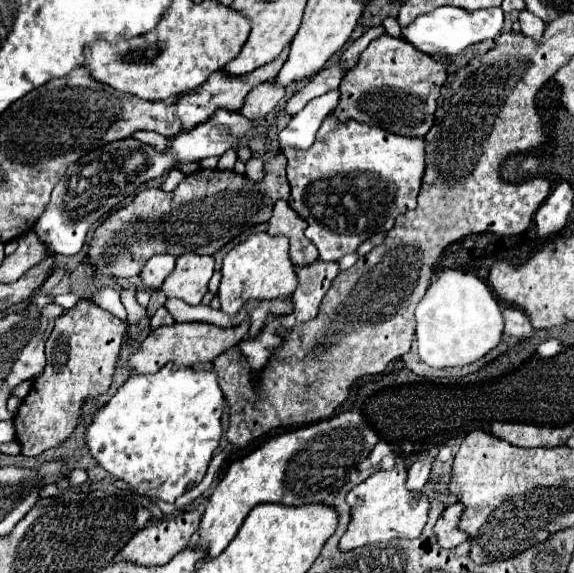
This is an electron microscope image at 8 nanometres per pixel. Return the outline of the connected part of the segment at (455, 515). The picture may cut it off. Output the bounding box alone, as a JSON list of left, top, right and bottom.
[434,503,468,549]

